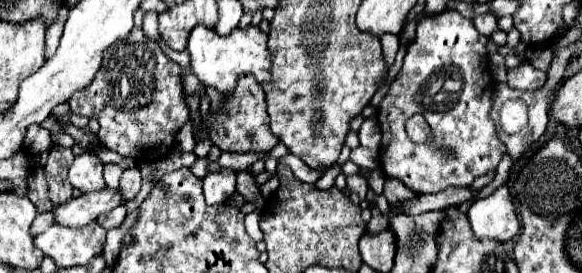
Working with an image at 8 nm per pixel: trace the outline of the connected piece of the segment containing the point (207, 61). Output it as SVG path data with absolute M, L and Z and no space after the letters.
M199 23L191 31L187 49L191 55L191 67L193 67L195 75L199 77L199 81L203 85L211 85L211 87L219 89L221 93L233 91L239 75L245 75L245 73L251 73L259 83L271 81L273 55L267 49L267 35L259 27L249 25L245 29L235 29L233 33L223 37L217 31Z

